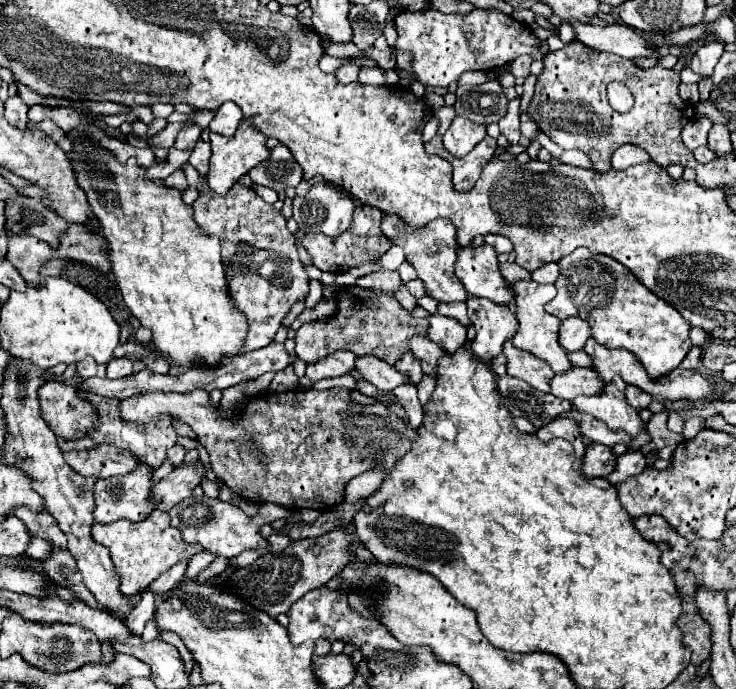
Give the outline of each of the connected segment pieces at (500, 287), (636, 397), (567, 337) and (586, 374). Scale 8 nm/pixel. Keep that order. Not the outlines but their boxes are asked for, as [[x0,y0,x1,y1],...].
[[456,245,514,305],[626,385,652,409],[560,317,592,353],[552,367,604,399]]

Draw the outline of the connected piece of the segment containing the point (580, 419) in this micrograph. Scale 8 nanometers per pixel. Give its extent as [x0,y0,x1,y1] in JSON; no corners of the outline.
[560,411,630,447]

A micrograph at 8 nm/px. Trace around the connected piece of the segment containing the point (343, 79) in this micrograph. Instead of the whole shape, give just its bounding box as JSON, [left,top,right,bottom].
[334,65,360,85]

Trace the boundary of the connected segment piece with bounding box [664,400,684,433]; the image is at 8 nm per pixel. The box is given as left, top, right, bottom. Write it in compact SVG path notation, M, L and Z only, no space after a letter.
M666 400L664 402L664 405L666 409L669 411L669 417L667 421L667 427L669 430L675 432L675 433L682 433L683 432L683 426L684 426L684 420L680 418L680 416L677 414L677 412L672 407L672 401Z

